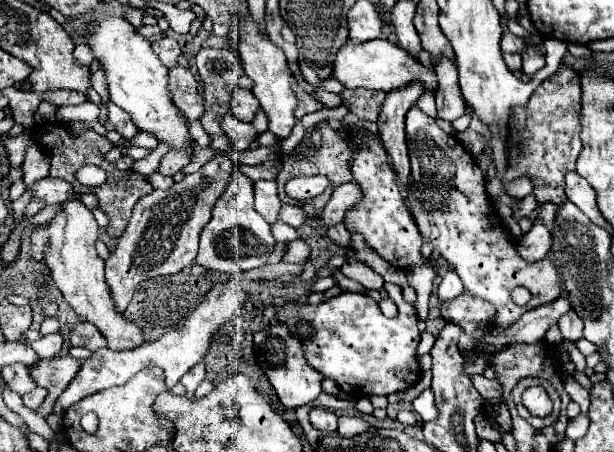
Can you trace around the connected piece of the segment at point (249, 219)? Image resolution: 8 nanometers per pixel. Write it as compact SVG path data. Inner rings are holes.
M235 170L229 188L217 200L213 208L213 216L201 232L201 244L199 244L199 254L195 258L195 264L201 264L203 268L215 272L235 274L241 270L265 266L267 256L273 252L273 246L275 246L275 238L271 234L271 226L253 208L253 182L245 174ZM233 230L241 230L241 232L233 232ZM231 260L241 260L241 262L231 262Z

